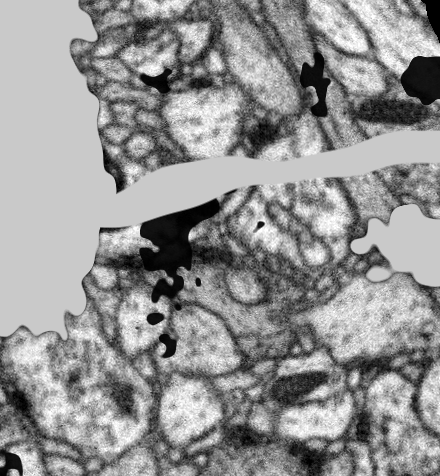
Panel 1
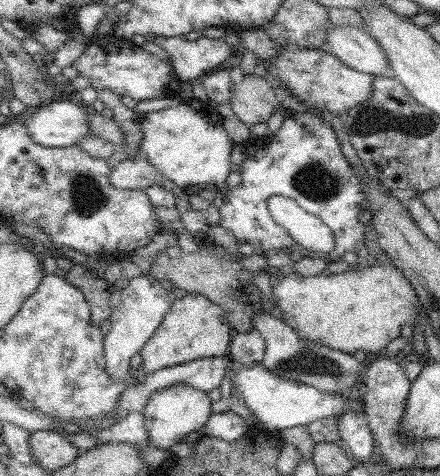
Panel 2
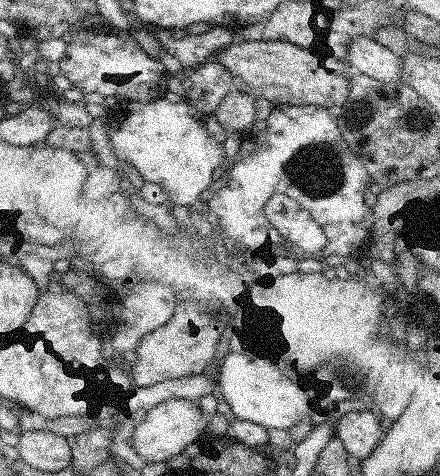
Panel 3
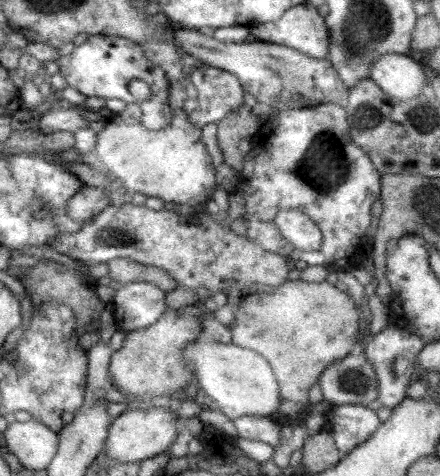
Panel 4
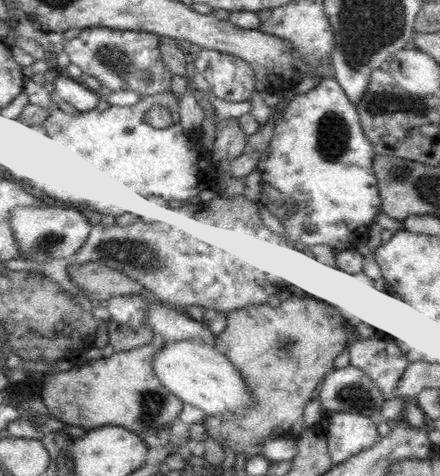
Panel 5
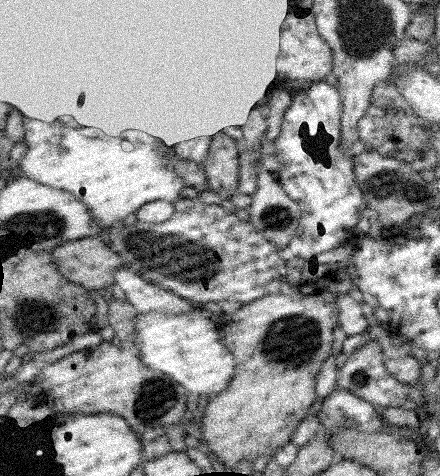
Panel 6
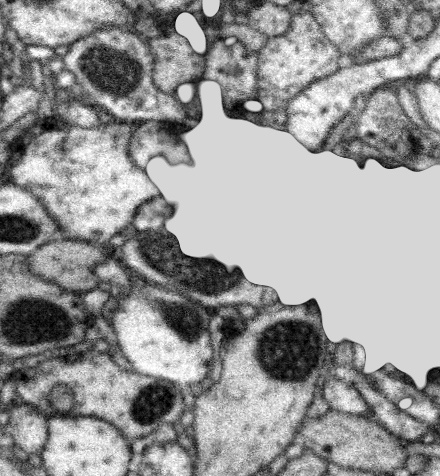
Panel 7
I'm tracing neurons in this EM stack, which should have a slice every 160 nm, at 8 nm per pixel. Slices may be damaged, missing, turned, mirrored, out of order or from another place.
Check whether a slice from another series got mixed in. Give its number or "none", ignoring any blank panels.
none

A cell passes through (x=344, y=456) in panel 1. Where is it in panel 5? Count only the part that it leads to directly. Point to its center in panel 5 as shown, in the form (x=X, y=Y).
(x=312, y=458)

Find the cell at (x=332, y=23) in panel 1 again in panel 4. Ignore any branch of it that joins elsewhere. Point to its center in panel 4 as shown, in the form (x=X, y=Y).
(x=398, y=75)

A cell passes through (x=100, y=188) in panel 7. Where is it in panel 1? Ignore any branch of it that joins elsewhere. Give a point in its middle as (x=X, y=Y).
(x=202, y=123)

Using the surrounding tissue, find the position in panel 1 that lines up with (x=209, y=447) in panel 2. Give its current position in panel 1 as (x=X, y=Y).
(x=211, y=462)

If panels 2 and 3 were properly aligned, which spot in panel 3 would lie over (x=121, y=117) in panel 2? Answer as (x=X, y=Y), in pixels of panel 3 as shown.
(x=115, y=113)

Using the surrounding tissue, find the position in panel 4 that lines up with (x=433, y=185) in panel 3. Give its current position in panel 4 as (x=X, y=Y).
(x=439, y=189)

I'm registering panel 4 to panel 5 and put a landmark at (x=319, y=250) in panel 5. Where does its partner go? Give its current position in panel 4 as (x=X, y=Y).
(x=313, y=263)

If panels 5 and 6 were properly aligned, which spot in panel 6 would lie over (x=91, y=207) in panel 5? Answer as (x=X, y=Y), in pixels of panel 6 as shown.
(x=98, y=193)

